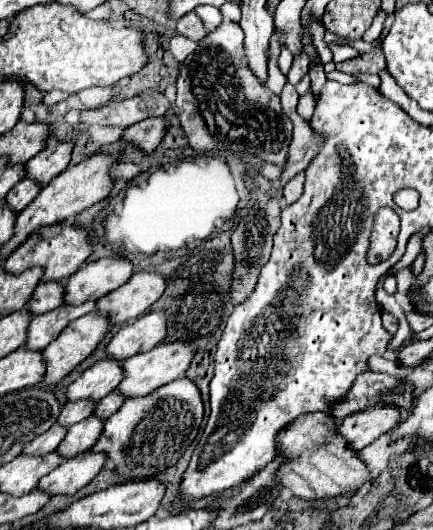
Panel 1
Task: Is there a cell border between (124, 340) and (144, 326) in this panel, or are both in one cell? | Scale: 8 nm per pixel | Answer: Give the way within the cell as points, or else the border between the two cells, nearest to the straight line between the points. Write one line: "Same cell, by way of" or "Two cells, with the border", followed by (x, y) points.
Same cell, by way of (135, 332)

